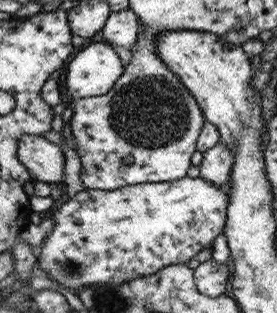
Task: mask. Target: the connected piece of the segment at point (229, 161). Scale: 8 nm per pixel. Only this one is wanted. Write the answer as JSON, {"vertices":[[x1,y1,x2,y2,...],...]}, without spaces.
{"vertices":[[219,141,211,149,204,152,200,164,200,177,217,187,230,185,230,174,234,163,234,154,225,143]]}

